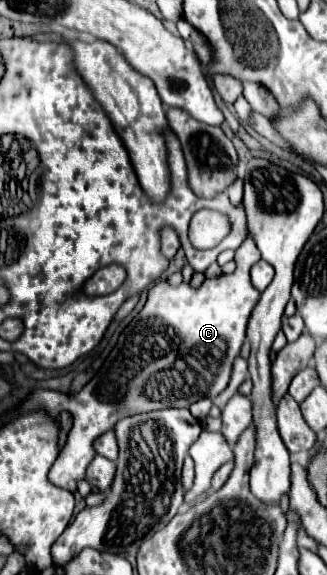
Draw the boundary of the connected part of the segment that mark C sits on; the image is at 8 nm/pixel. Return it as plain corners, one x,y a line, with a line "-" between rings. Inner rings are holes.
247,232
247,238
235,252
235,262
237,268
233,274
221,274
217,278
205,280
199,290
193,290
189,284
179,284
179,286
169,286
165,280
157,282
147,296
147,302
143,310
127,324
127,328
121,332
115,348
107,356
105,364
101,370
83,386
83,390
75,396
65,396
55,390
37,390
33,396
27,398
25,406
39,408
61,408
69,410
73,414
73,428
67,434
67,442
63,450
59,452
59,460
49,470
49,480
51,484
65,488
73,492
77,488
77,480
85,478
85,468
93,460
95,450
93,450
93,440
105,434
107,430
113,430
113,426
125,418
125,416
135,416
151,410
161,410
161,408
189,408
193,402
201,398
215,398
221,394
231,376
233,360
239,356
239,350
245,342
245,328
251,316
251,310
255,302
259,300
259,290
253,288
249,270
251,266
259,260
259,250
255,248
255,242
251,240
251,234
-
147,386
153,386
153,392
147,392

